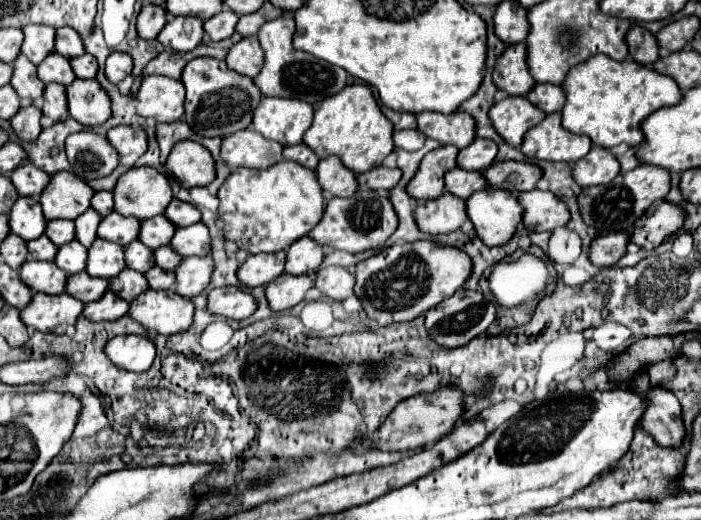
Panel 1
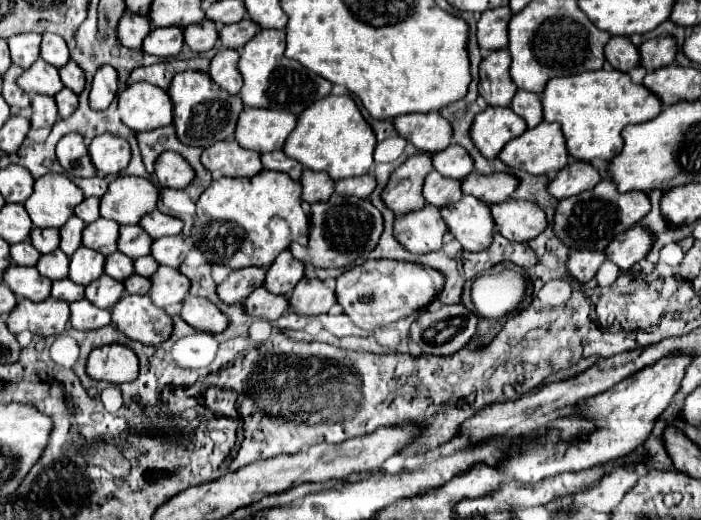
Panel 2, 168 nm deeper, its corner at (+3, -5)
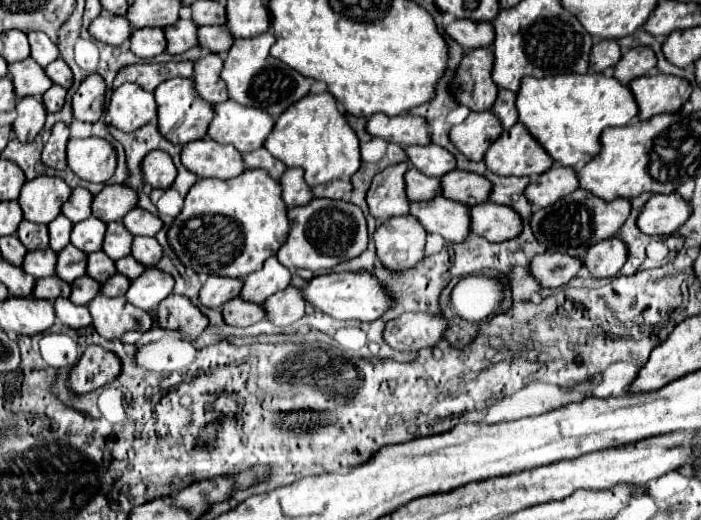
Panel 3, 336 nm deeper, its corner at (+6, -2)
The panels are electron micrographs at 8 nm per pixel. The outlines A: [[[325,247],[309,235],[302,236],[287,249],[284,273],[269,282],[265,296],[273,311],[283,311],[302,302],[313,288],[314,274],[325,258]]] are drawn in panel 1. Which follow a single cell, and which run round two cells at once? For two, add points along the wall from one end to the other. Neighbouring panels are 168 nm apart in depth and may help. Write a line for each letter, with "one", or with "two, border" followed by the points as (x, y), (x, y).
A: two, border (284, 273), (294, 275), (313, 274)

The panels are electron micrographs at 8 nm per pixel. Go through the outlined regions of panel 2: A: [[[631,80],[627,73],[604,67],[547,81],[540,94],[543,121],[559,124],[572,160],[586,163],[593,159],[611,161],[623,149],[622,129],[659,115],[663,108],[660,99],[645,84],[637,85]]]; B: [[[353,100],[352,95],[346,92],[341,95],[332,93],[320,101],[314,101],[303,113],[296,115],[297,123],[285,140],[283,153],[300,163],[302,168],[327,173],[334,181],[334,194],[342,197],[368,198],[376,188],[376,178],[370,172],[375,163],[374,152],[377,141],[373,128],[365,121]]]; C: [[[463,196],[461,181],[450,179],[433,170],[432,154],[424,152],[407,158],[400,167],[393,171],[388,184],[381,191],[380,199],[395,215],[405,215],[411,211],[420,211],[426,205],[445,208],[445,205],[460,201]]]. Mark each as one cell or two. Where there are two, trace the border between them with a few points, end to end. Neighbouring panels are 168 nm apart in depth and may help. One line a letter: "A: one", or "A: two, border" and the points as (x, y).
A: one
B: two, border (369, 174), (350, 176), (334, 182)
C: two, border (432, 170), (424, 177), (421, 190), (426, 204)

